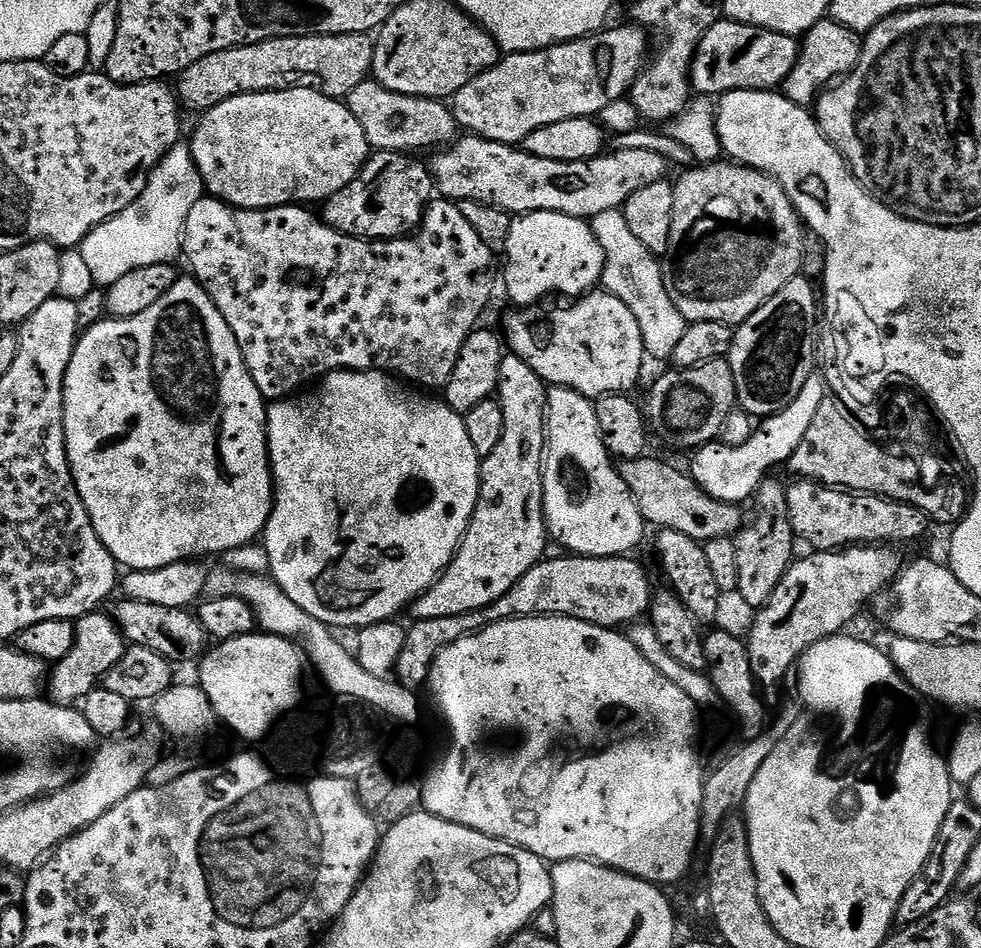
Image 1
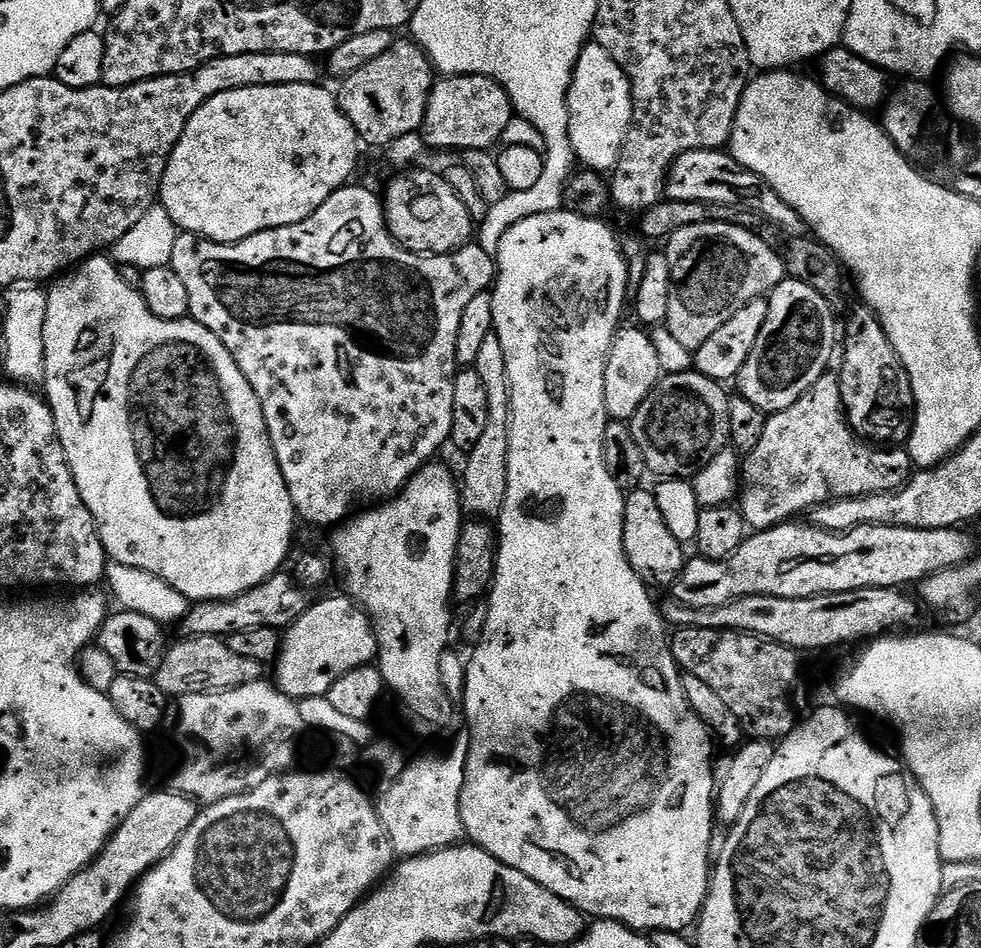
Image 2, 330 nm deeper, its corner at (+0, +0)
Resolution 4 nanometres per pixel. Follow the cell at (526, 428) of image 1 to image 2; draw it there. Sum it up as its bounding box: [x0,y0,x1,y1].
[462,334,512,518]

